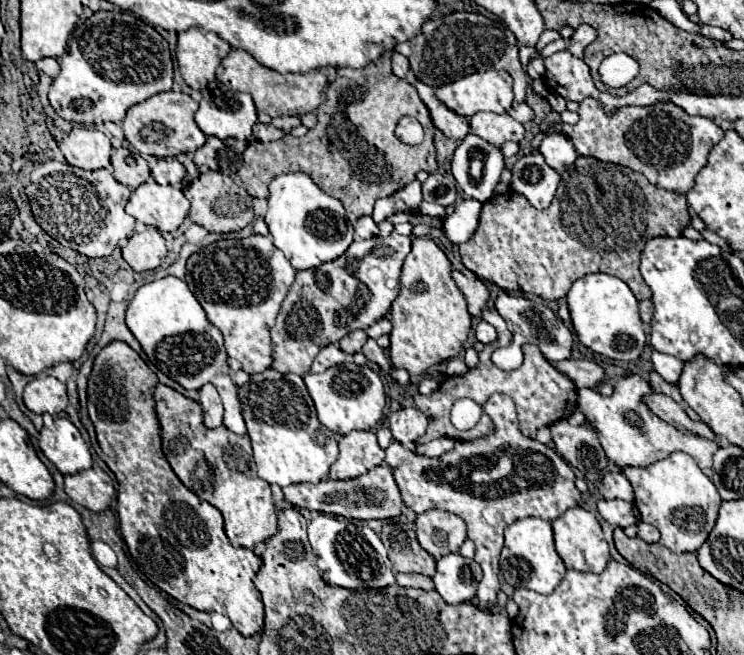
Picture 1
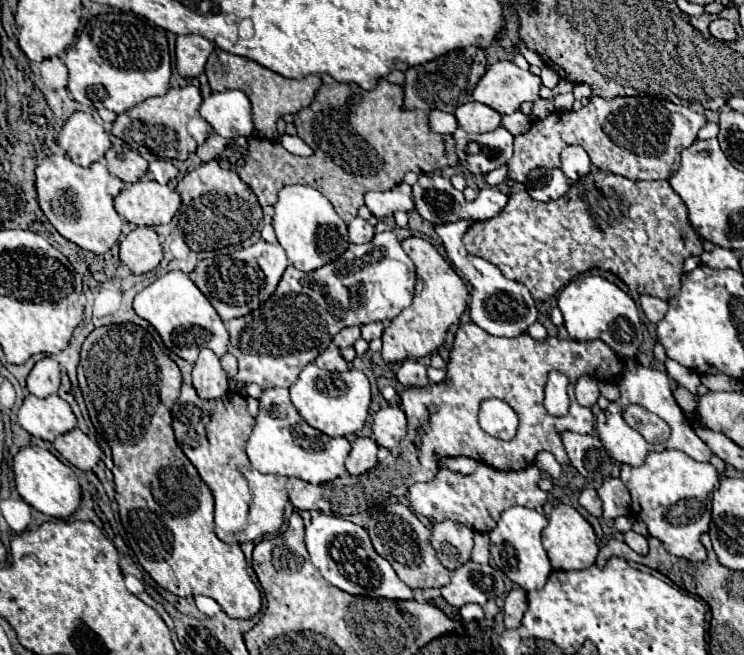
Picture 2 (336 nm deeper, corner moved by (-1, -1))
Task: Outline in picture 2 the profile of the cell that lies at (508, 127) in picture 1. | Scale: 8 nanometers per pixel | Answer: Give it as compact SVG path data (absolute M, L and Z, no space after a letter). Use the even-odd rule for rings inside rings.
M468 101L464 105L460 105L454 111L458 125L466 131L466 133L486 133L486 131L494 131L496 127L502 125L500 121L500 113L496 113L492 107L476 103L476 101Z

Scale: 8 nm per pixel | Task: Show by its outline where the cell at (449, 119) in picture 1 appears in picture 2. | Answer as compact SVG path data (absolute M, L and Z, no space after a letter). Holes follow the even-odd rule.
M432 111L430 113L430 129L434 133L440 133L440 135L450 133L452 135L456 131L456 127L458 127L458 123L456 123L452 113L444 113L444 111Z

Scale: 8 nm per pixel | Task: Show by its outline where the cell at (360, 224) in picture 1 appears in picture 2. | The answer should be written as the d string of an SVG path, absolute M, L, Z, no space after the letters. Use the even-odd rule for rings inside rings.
M354 217L350 223L348 223L348 233L350 233L350 243L370 243L372 237L374 237L374 227L368 225L368 221L360 219L360 217Z

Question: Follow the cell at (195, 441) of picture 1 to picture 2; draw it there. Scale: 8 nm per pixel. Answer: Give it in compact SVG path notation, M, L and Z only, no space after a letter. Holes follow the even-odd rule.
M182 385L182 393L172 407L172 419L178 445L214 495L214 529L218 539L224 543L246 543L278 531L288 503L286 477L262 475L250 465L244 445L254 427L254 417L248 413L246 397L228 391L218 399L206 401L198 397L192 385Z

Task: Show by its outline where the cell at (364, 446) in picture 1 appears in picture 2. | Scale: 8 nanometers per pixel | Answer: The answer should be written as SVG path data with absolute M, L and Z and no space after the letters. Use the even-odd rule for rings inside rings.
M358 437L352 443L352 451L350 451L348 459L346 459L348 473L350 475L362 475L362 473L370 471L378 463L376 453L378 453L378 445L374 443L374 439Z

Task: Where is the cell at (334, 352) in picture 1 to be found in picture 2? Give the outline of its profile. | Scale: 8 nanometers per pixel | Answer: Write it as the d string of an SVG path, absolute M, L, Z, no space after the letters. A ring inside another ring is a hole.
M328 347L322 355L318 355L316 365L322 369L328 369L328 371L338 371L338 373L348 371L352 367L348 361L344 361L344 357L340 355L340 351L336 347Z

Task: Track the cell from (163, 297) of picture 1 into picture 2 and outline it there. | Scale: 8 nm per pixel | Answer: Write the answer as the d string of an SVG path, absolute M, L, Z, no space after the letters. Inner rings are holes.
M168 271L146 289L142 289L134 297L134 311L142 319L150 321L160 333L164 345L188 363L194 363L202 347L210 347L218 357L228 351L228 331L224 321L218 317L212 303L194 285L194 281L182 271Z

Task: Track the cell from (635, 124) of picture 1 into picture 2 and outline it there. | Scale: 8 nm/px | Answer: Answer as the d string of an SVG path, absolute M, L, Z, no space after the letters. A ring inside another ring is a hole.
M648 95L614 97L614 99L592 97L586 107L578 111L568 111L568 113L554 111L546 119L534 121L526 133L518 135L514 139L514 155L506 163L508 177L514 181L524 181L526 175L536 167L560 167L560 151L566 145L580 145L590 155L590 161L602 171L610 171L628 179L668 179L680 167L682 149L694 143L702 125L706 125L704 115L692 111L690 107L674 105L672 101L666 101L666 99L656 99Z

